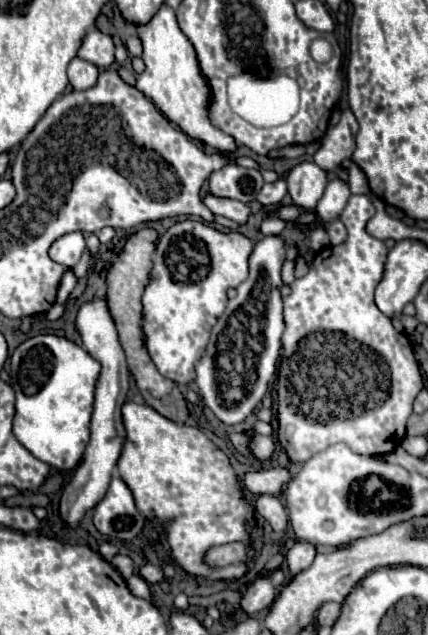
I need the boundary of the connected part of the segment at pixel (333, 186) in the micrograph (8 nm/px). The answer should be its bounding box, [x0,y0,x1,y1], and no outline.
[316,180,350,222]

